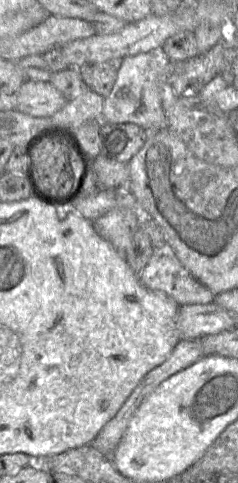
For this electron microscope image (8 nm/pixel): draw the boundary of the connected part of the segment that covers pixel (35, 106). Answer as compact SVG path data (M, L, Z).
M26 80L20 87L16 109L33 117L51 117L67 101L50 82Z

